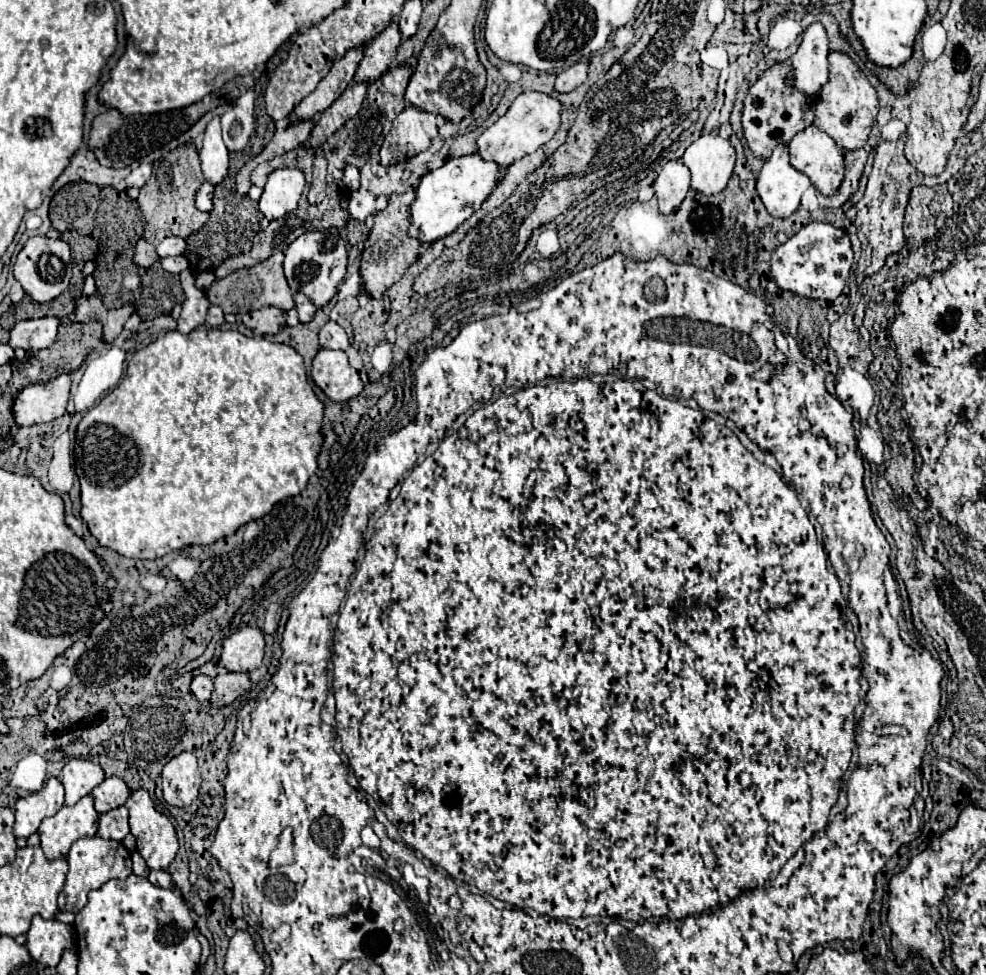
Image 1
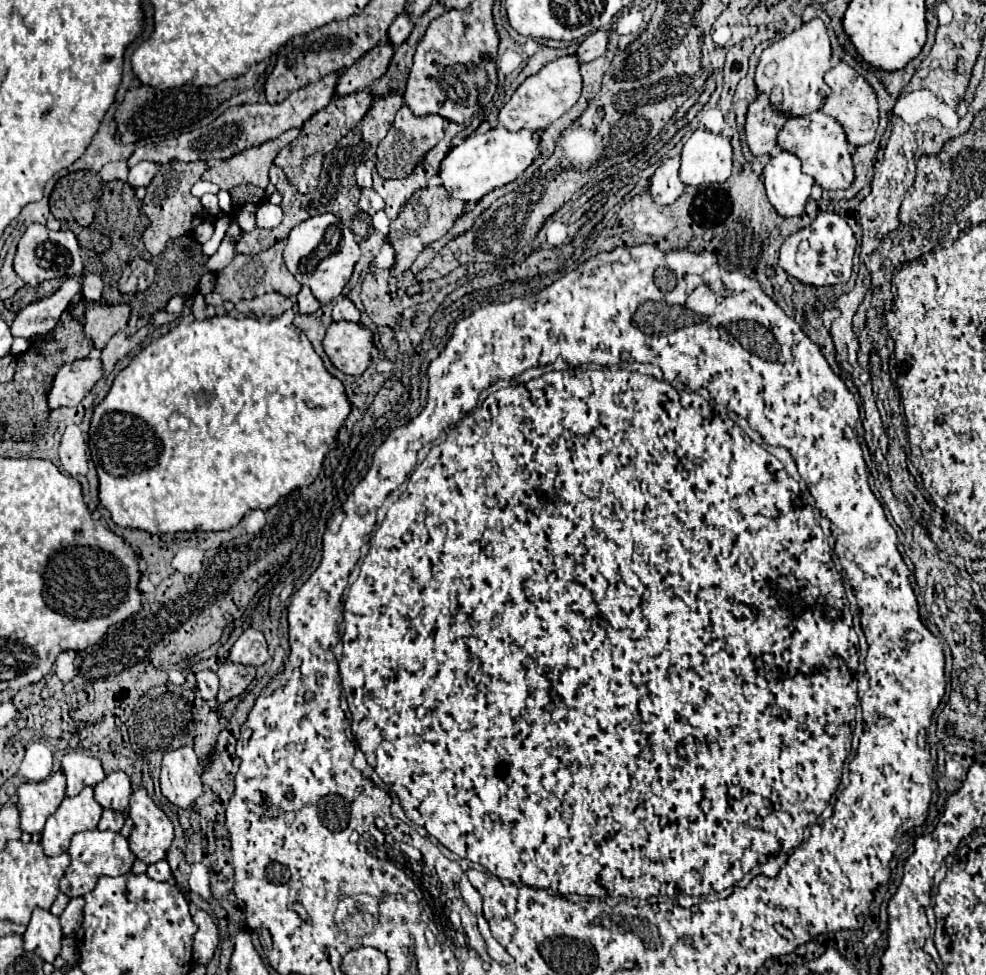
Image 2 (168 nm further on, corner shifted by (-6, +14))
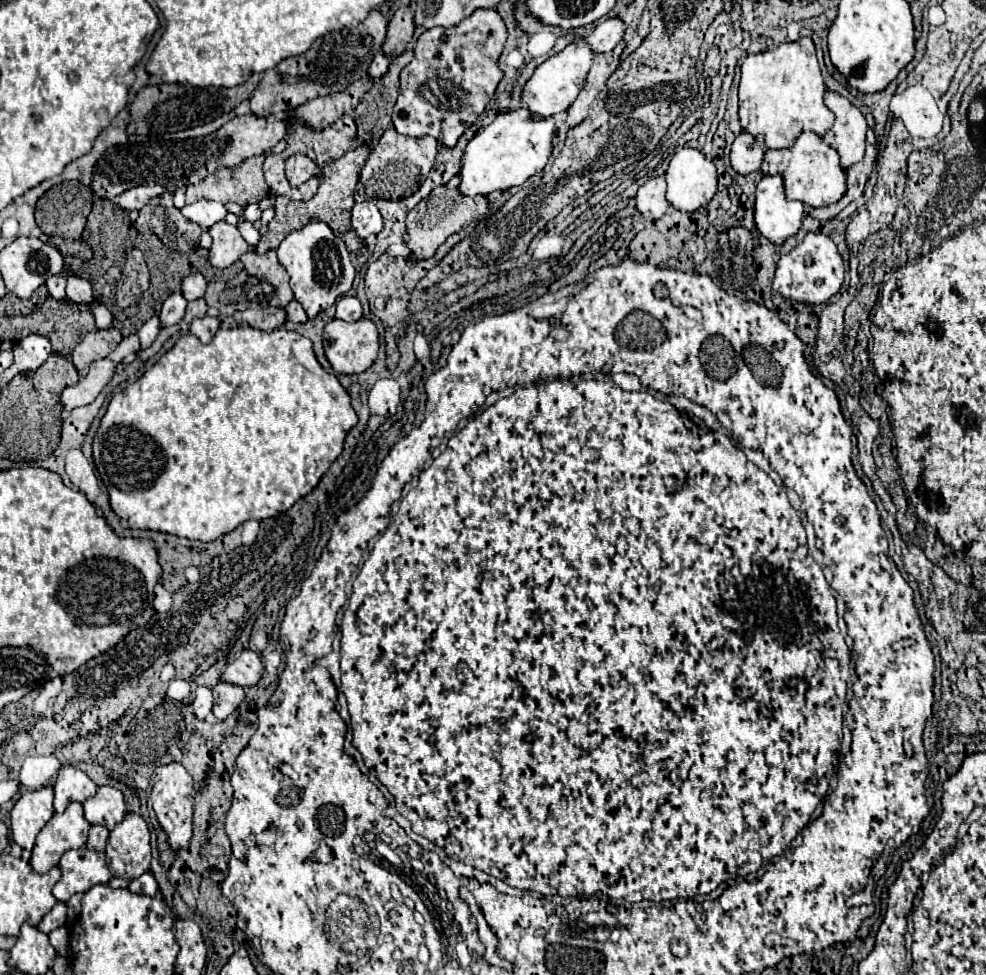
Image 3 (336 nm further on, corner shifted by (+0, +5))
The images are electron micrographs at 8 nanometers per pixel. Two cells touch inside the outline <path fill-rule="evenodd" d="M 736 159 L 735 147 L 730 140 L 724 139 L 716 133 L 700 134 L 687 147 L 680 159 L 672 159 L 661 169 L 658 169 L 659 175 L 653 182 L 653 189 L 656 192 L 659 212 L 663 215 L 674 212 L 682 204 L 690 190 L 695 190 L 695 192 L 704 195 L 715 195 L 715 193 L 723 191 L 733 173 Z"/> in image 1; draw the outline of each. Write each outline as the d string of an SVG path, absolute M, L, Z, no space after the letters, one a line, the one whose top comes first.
M706 133L700 134L681 158L691 172L691 190L715 195L726 188L737 154L730 140L716 133Z
M680 158L668 161L658 169L658 173L658 177L653 182L653 189L656 192L659 212L669 215L682 204L687 193L690 192L691 172Z

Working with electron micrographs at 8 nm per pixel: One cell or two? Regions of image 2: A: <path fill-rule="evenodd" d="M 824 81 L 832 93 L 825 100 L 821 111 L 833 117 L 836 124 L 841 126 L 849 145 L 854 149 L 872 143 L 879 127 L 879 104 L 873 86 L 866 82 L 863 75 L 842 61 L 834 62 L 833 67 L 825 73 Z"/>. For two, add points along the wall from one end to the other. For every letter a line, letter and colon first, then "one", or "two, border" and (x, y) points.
A: one

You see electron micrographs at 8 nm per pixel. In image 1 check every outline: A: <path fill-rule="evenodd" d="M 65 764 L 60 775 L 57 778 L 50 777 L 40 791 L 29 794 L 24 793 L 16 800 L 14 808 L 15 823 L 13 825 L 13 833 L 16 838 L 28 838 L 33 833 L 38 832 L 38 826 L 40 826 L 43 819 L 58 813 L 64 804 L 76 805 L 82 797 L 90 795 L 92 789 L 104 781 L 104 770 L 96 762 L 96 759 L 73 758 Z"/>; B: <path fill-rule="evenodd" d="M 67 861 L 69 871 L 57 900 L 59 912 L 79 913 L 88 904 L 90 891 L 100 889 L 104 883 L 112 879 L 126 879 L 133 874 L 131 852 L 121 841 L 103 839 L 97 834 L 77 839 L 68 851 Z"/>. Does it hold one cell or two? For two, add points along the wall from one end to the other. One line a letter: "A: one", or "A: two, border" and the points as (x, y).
A: two, border (56, 778), (63, 787), (65, 803)
B: one

